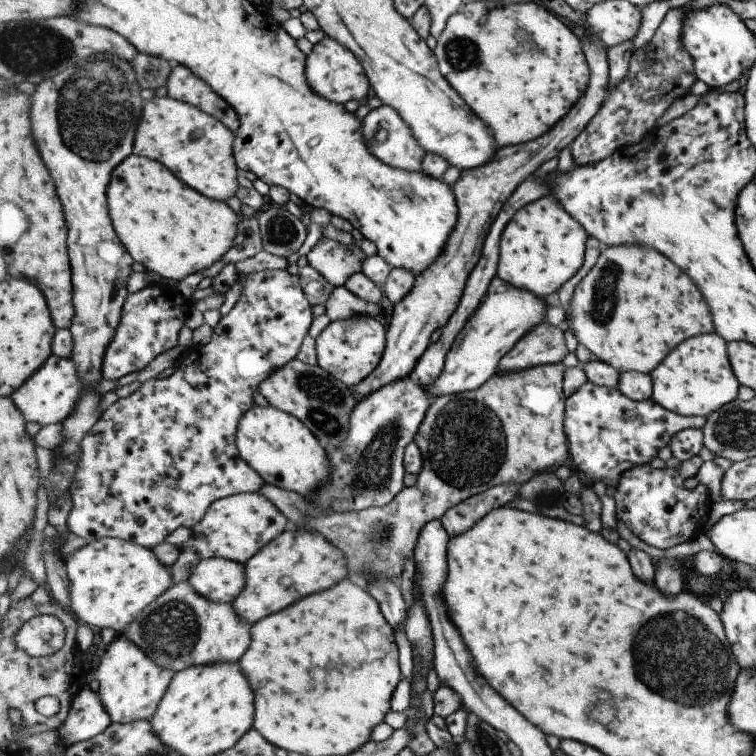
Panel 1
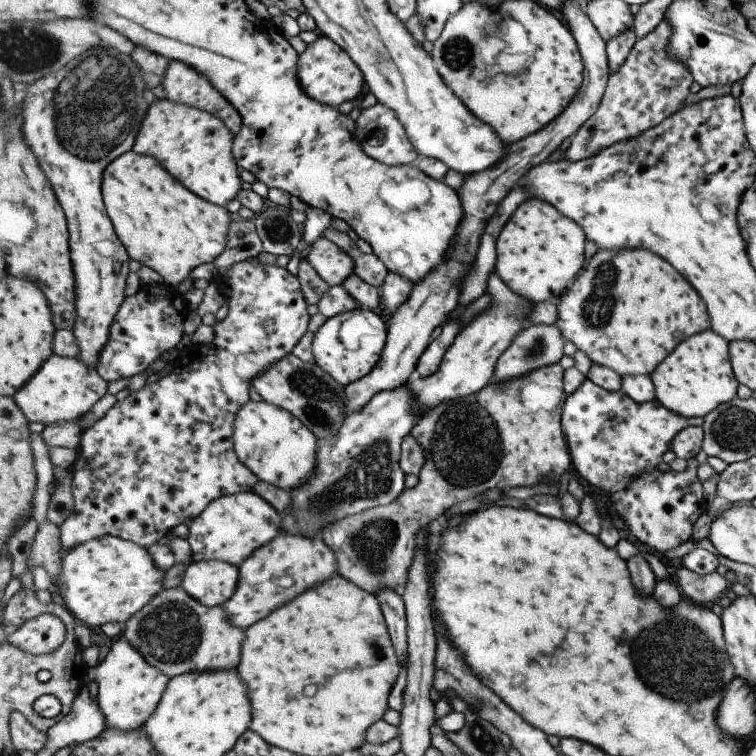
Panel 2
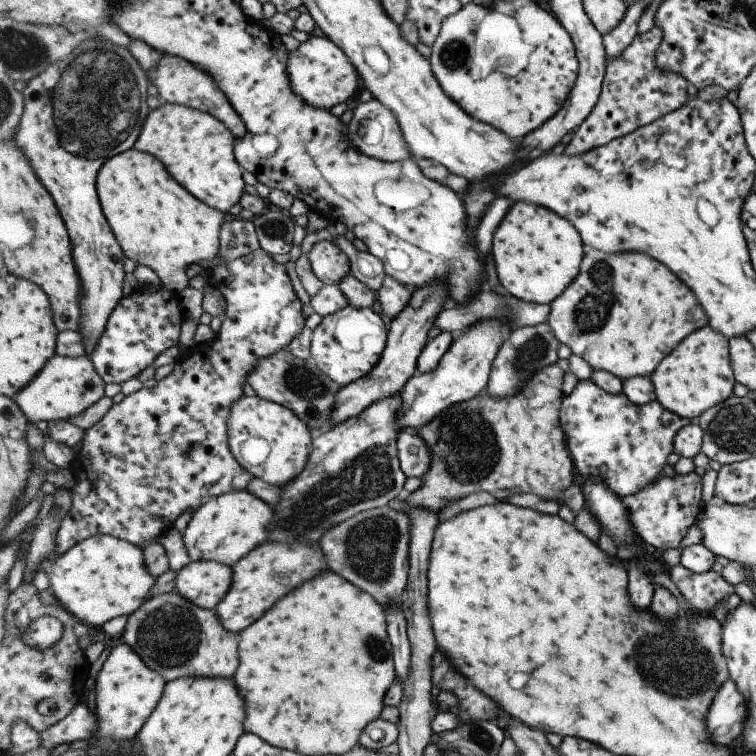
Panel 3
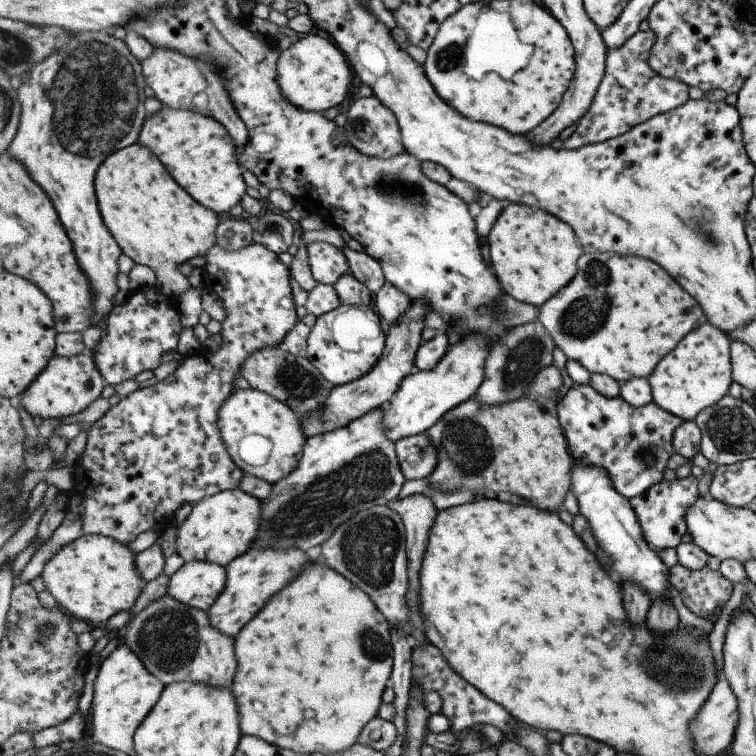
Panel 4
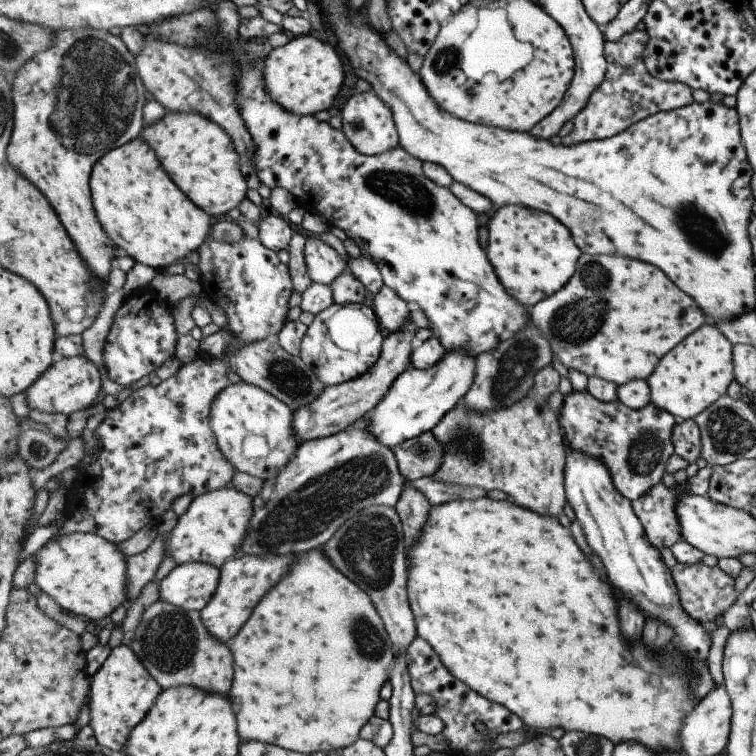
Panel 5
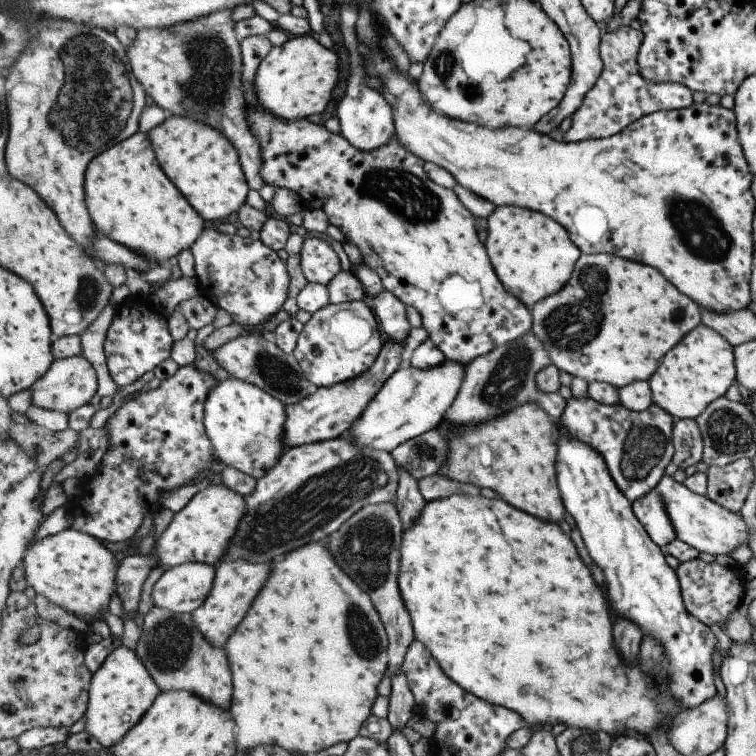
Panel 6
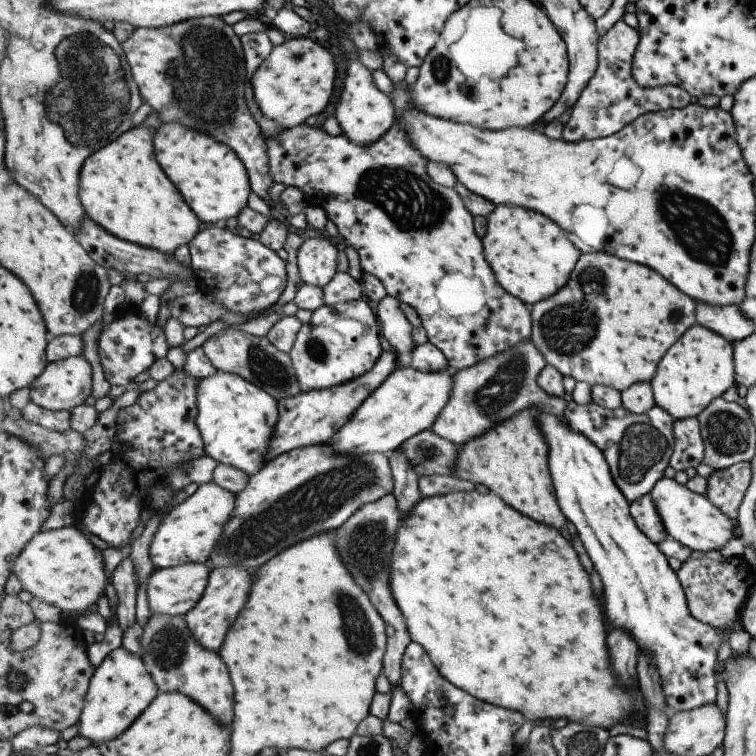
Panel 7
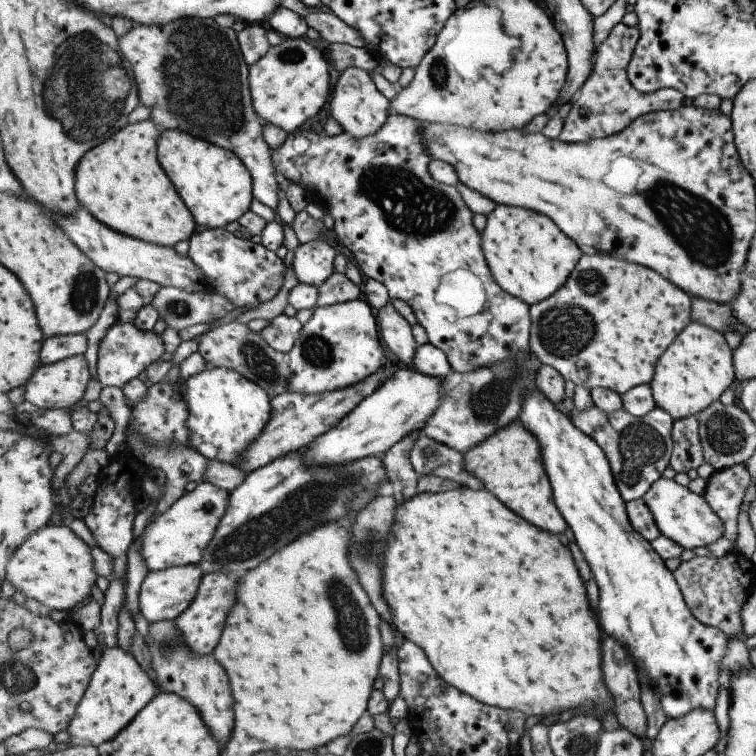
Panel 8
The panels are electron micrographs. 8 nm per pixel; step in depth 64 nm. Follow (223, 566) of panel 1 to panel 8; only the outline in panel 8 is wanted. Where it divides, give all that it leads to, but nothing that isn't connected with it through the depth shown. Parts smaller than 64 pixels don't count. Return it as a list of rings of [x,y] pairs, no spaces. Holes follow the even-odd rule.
[[[200,564],[171,567],[162,571],[151,571],[142,582],[139,592],[139,609],[149,623],[177,619],[192,604],[198,595],[205,572]]]

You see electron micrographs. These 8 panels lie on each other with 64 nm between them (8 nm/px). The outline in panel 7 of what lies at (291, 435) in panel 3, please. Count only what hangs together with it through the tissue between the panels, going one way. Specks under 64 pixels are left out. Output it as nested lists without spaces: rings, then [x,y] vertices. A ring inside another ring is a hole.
[[[220,371],[218,375],[200,379],[197,424],[200,426],[206,444],[206,454],[217,462],[244,470],[250,476],[257,474],[270,461],[270,442],[280,421],[278,402],[268,391],[235,373]]]

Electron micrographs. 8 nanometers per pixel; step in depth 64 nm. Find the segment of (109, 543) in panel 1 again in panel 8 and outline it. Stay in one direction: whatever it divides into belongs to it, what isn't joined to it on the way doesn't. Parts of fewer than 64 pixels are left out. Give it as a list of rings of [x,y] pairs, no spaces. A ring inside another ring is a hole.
[[[46,526],[28,538],[9,559],[6,580],[15,585],[19,597],[29,597],[51,609],[73,611],[91,600],[91,590],[99,580],[91,548],[69,526]]]

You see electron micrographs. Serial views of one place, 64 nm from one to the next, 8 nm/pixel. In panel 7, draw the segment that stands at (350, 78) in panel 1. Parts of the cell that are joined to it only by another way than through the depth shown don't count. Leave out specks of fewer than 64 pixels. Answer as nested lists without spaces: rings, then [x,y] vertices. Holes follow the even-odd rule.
[[[317,36],[296,37],[275,45],[269,58],[259,66],[252,85],[254,97],[268,119],[278,122],[284,128],[292,129],[303,124],[309,116],[321,114],[333,96],[337,80],[335,58],[327,48],[319,44]]]

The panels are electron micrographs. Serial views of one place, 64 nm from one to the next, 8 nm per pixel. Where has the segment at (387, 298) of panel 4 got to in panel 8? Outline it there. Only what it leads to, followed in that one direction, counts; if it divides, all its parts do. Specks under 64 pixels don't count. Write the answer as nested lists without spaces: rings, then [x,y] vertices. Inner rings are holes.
[[[387,303],[378,311],[381,321],[381,336],[387,353],[396,365],[412,366],[419,344],[413,338],[411,323],[393,306]]]

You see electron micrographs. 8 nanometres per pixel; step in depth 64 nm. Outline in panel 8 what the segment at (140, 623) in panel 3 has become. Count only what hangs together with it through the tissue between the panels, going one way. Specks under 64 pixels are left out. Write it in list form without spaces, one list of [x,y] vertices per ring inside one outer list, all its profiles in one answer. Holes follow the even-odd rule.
[[[165,619],[149,624],[145,643],[150,652],[150,668],[155,672],[162,690],[180,694],[201,711],[207,726],[222,744],[222,748],[225,748],[232,740],[236,726],[236,712],[233,710],[235,700],[229,676],[214,654],[198,655],[186,647],[185,637],[176,620]]]

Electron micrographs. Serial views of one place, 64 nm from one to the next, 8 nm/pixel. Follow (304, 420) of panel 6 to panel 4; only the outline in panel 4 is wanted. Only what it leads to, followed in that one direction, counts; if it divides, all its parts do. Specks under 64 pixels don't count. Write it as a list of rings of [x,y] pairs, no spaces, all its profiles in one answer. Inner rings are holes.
[[[414,300],[412,305],[397,319],[395,324],[389,326],[389,338],[386,342],[385,354],[380,361],[364,377],[359,380],[336,386],[321,408],[310,417],[302,421],[306,435],[322,435],[347,426],[350,422],[361,418],[370,410],[385,406],[401,388],[401,383],[407,379],[413,368],[416,368],[416,358],[423,344],[423,330],[426,326],[426,314],[431,312],[427,301]]]

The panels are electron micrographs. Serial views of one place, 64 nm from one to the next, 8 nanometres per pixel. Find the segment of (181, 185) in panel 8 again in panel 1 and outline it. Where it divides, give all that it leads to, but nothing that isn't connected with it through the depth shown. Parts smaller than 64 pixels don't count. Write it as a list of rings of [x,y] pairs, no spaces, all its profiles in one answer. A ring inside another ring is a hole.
[[[167,94],[146,101],[136,132],[134,154],[162,162],[187,186],[209,198],[225,201],[237,197],[241,187],[235,141],[236,134],[223,121]]]

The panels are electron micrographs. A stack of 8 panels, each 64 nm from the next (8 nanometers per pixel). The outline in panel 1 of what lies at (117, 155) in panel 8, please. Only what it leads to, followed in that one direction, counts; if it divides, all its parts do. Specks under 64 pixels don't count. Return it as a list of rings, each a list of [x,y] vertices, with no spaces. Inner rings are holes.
[[[131,155],[113,171],[108,190],[108,207],[119,238],[147,271],[164,278],[180,281],[189,274],[205,270],[223,260],[237,239],[237,226],[241,215],[226,201],[218,201],[187,186],[168,166],[149,157]]]

